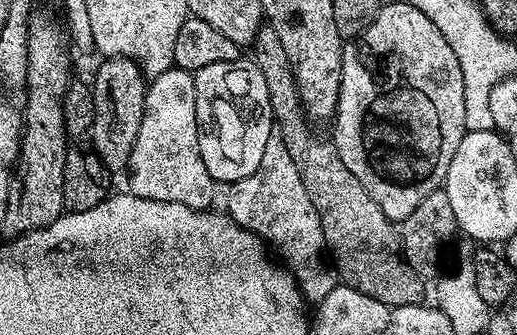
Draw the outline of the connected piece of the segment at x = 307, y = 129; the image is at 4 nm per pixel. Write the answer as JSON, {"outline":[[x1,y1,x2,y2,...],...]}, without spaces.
{"outline":[[262,24,251,43,252,50,252,61,259,72,263,72,263,80,267,84,267,100,271,100,276,133,283,136,287,153,291,155,291,160,295,160,299,176,303,176,303,188,307,188,307,196,311,204,315,204,315,212,319,212,325,249,340,281,363,292,363,296,371,296,371,300,379,300,388,306,422,305,426,301,426,283,405,262,398,227,383,212,383,208,371,200,367,188,351,176,347,164,339,160,339,152,332,141,326,135,324,138,316,134,314,123,307,120,299,88,295,84,295,72,279,40,279,32,268,24]]}

